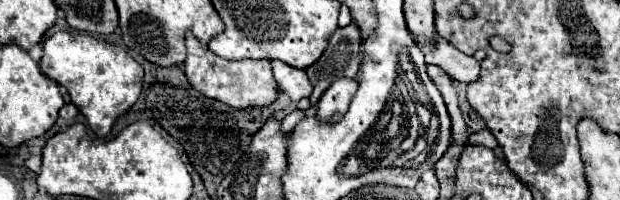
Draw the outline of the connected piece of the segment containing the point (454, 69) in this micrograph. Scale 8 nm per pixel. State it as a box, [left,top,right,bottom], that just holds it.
[415,37,479,83]

